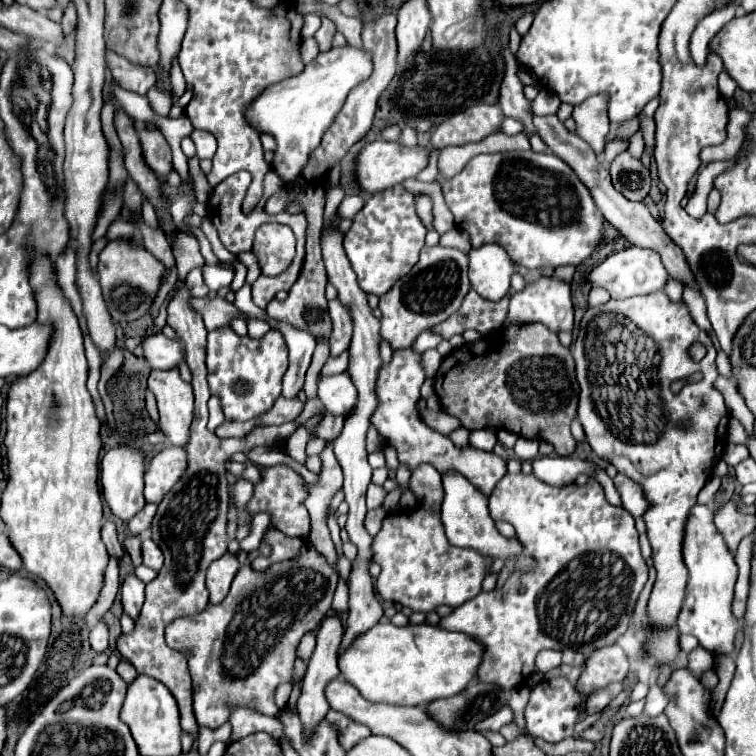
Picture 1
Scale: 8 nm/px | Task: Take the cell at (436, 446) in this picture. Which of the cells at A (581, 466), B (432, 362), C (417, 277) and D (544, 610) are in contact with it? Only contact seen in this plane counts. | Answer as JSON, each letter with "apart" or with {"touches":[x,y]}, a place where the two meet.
{"A":"apart","B":{"touches":[421,366]},"C":{"touches":[402,348]},"D":{"touches":[497,484]}}

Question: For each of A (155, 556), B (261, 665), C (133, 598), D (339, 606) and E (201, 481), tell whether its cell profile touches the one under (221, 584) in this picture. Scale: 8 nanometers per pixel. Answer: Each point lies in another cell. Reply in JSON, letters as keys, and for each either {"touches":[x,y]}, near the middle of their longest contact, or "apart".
{"A":"apart","B":{"touches":[228,591]},"C":"apart","D":"apart","E":{"touches":[205,575]}}

